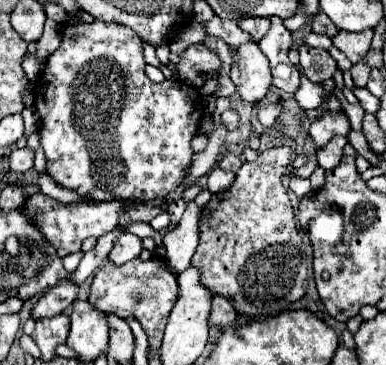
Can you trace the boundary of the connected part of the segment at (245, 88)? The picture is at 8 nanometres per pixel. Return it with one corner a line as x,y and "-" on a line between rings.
255,42
239,46
241,60
231,68
231,80
241,94
241,100
249,104
259,104
265,100
271,88
271,70
267,56
259,50

